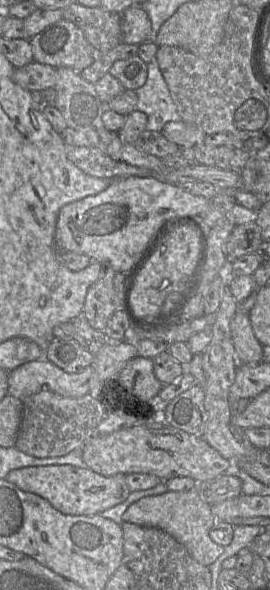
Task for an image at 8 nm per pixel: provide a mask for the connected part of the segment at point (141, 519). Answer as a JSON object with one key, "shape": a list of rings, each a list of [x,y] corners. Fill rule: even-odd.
{"shape":[[[167,491],[147,496],[131,504],[122,515],[123,522],[155,527],[173,536],[190,556],[203,566],[209,567],[224,552],[224,547],[210,537],[210,530],[217,522],[212,507],[205,502],[200,491]]]}

